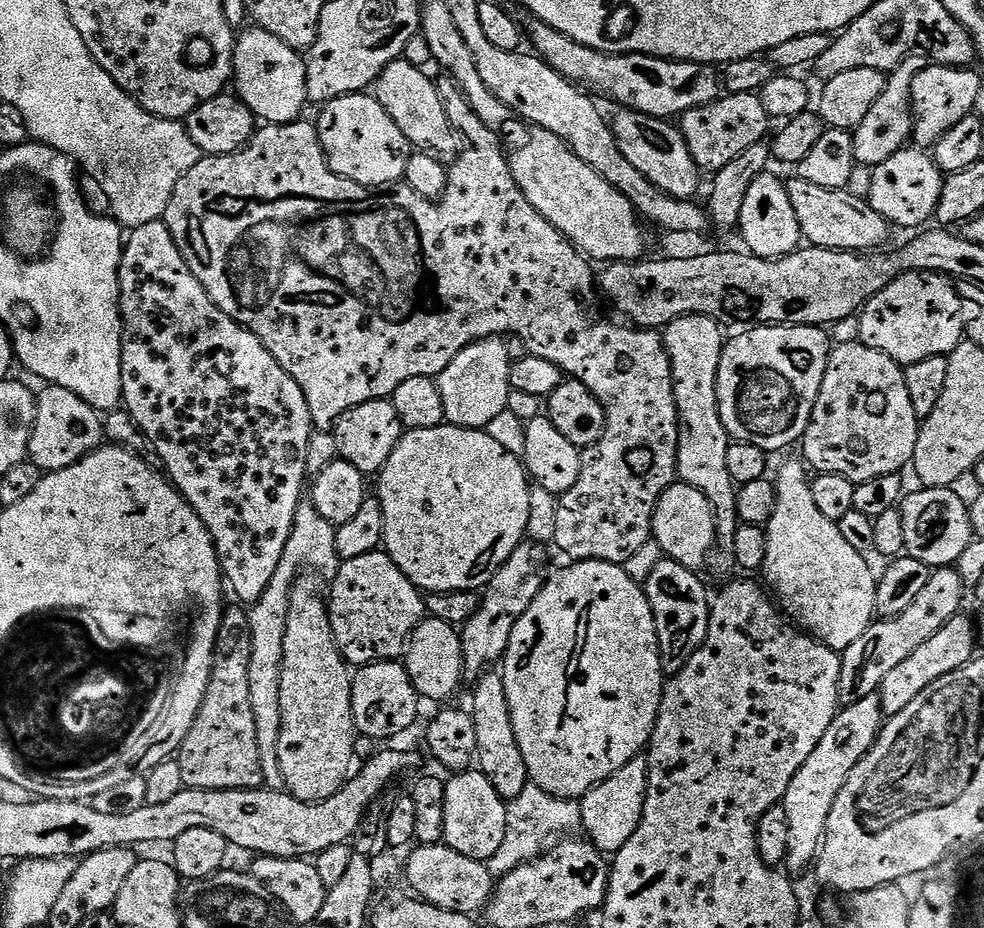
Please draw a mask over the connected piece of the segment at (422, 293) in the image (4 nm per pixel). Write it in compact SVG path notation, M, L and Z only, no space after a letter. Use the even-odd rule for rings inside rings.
M440 74L435 77L438 98L442 102L442 110L446 110L448 120L462 137L462 147L458 155L451 161L448 168L448 185L443 196L433 202L422 198L418 190L414 190L403 182L391 186L374 189L365 184L354 182L345 176L334 174L324 157L324 151L318 138L318 130L311 119L301 118L289 124L264 124L257 127L251 140L243 148L221 156L201 155L200 161L174 186L174 194L170 198L170 206L166 206L163 214L164 225L170 230L186 266L202 282L206 294L227 314L234 318L243 328L249 328L274 354L274 358L298 382L306 402L310 406L312 423L317 429L328 430L335 425L351 408L362 406L371 400L386 400L406 382L406 378L437 377L466 346L475 340L488 340L491 336L503 337L504 332L513 332L524 339L523 351L530 356L546 358L546 362L554 362L565 377L581 380L598 398L604 408L606 422L604 433L596 444L583 449L580 453L580 469L578 482L570 486L560 495L556 502L556 524L554 529L554 544L565 552L569 561L605 560L611 564L627 565L631 556L636 556L644 548L644 543L652 540L652 515L660 495L677 479L676 447L680 423L678 410L674 402L674 386L672 385L672 367L668 351L664 345L664 337L659 331L639 326L629 326L627 323L615 324L612 320L596 320L596 312L592 307L598 300L598 280L592 276L593 265L571 240L568 240L553 224L546 222L530 202L526 202L526 194L514 182L512 171L508 165L506 152L500 149L497 133L470 106L470 102L460 89L460 83L454 77Z

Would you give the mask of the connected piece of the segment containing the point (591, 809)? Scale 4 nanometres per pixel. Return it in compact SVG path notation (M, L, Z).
M637 758L626 762L618 774L606 778L598 786L594 786L587 794L581 796L580 828L583 835L605 854L614 854L634 838L634 830L642 822L642 814L646 806L646 794L648 793L648 761Z

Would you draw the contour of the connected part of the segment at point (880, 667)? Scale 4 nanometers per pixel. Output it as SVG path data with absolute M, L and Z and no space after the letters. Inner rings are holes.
M955 567L937 568L930 582L914 598L911 606L906 606L902 614L891 618L873 619L872 625L854 642L840 658L840 677L838 678L838 698L841 705L853 704L867 696L877 695L881 682L890 670L895 670L914 650L925 645L942 626L961 615L960 603L964 600L966 589Z

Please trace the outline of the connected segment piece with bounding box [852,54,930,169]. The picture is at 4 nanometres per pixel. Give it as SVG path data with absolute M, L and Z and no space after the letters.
M923 54L907 56L894 71L887 73L884 93L870 114L858 122L858 126L852 132L854 142L854 158L857 165L868 168L877 168L886 158L894 158L912 140L912 83L922 69L929 67L930 61Z

